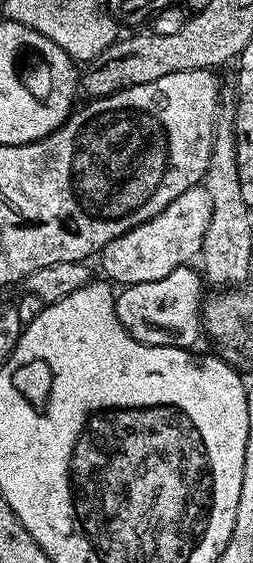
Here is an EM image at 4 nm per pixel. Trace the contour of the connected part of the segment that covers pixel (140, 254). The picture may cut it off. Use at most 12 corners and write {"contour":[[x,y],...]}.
{"contour":[[204,186],[99,252],[117,285],[159,281],[201,254]]}

